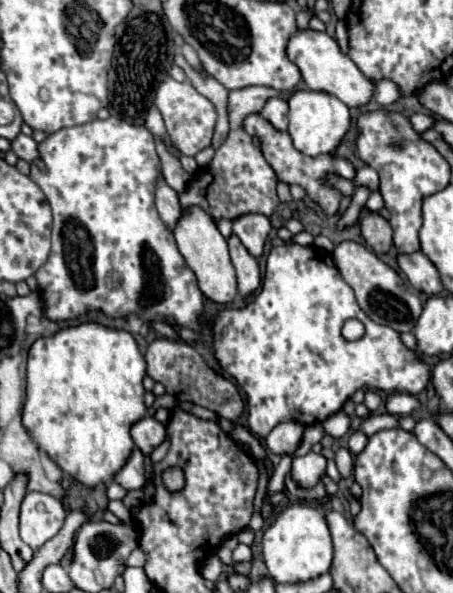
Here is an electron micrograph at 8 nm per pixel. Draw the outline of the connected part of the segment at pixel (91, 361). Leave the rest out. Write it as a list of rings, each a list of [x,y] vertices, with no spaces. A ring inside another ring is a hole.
[[[80,324],[64,328],[50,338],[38,338],[28,352],[28,378],[22,426],[38,444],[38,448],[46,452],[76,482],[88,488],[108,484],[132,454],[132,424],[146,416],[146,390],[142,386],[144,376],[144,356],[140,354],[134,338],[124,330],[110,330],[100,324]]]

